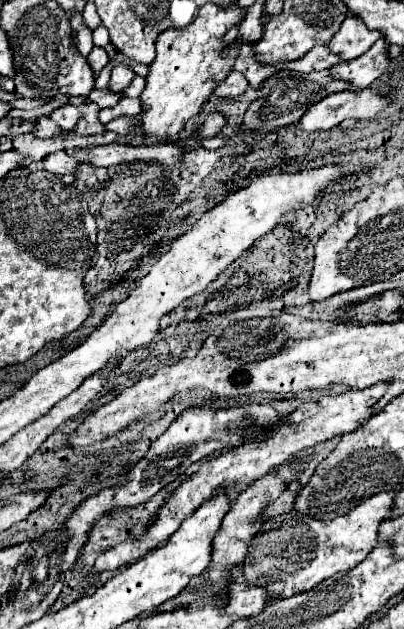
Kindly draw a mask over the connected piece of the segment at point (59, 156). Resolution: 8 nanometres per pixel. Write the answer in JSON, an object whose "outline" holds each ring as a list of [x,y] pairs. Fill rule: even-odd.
{"outline":[[[55,151],[51,155],[47,155],[43,161],[41,161],[43,169],[49,171],[49,173],[57,173],[57,175],[73,175],[75,173],[75,165],[77,161],[73,157],[69,157],[65,151]]]}

